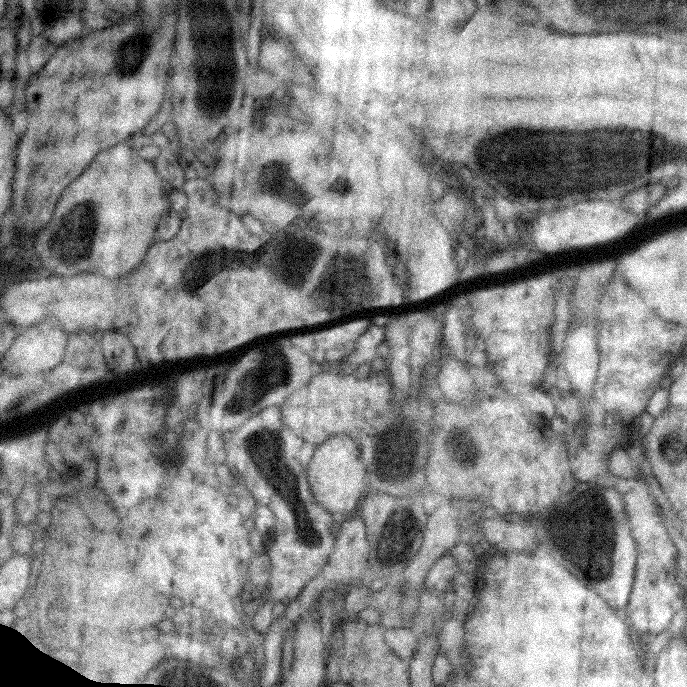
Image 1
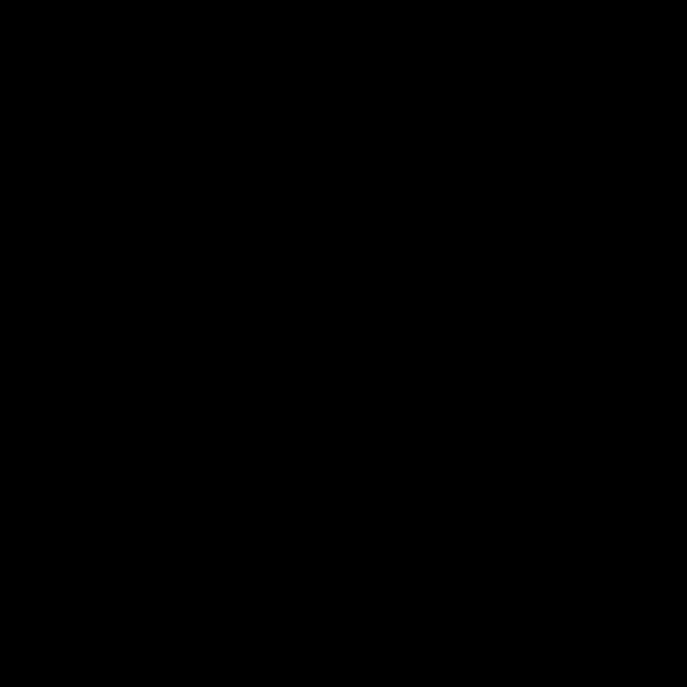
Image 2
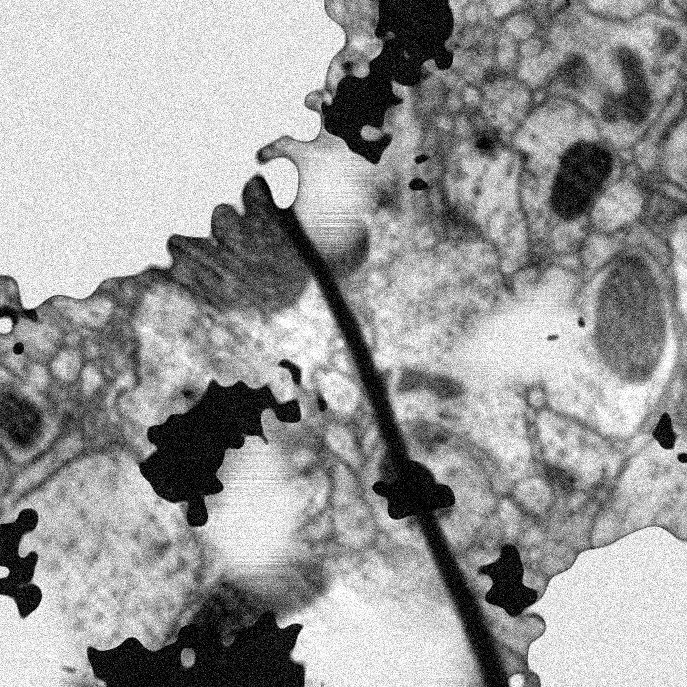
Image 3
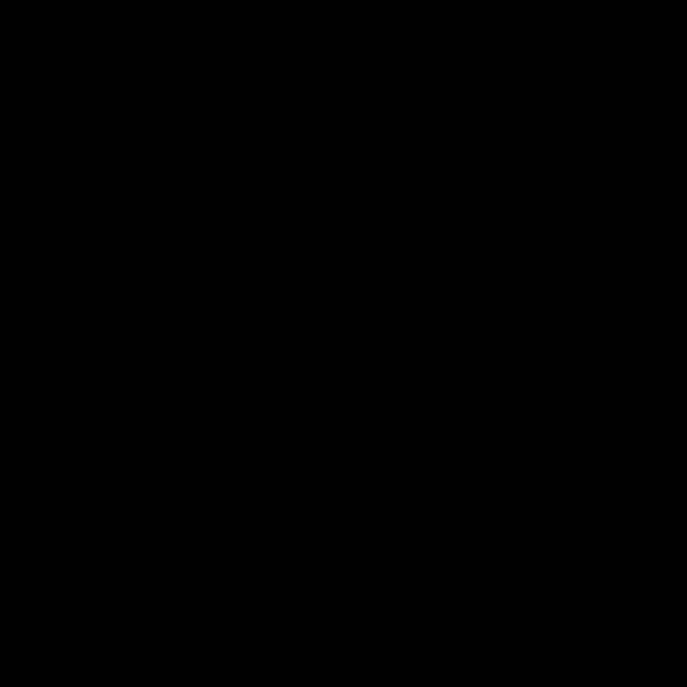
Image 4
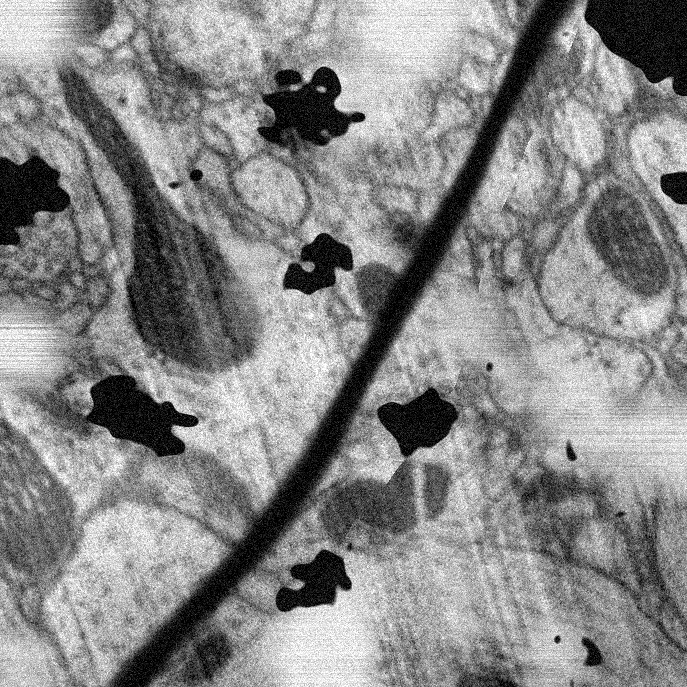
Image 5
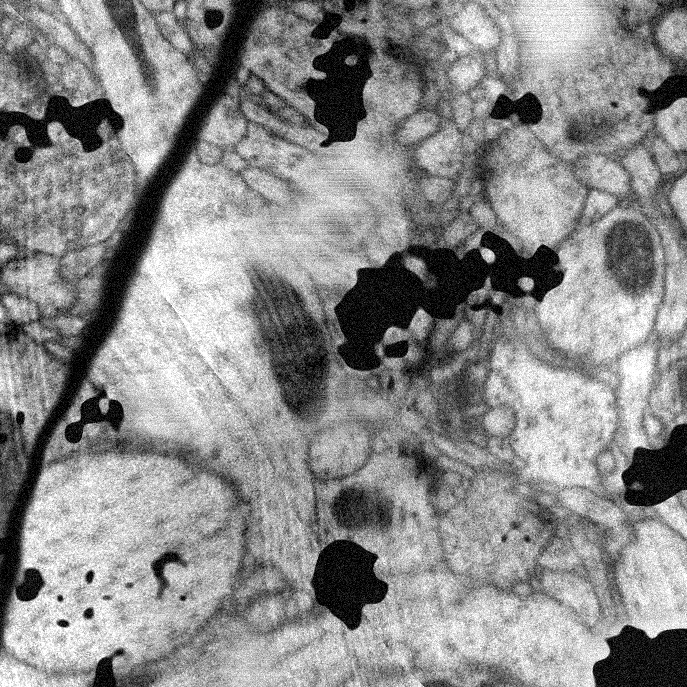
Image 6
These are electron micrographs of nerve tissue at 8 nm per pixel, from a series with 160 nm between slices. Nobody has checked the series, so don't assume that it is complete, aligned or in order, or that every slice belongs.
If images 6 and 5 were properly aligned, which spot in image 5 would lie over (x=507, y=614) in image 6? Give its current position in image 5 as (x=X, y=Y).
(x=557, y=601)

